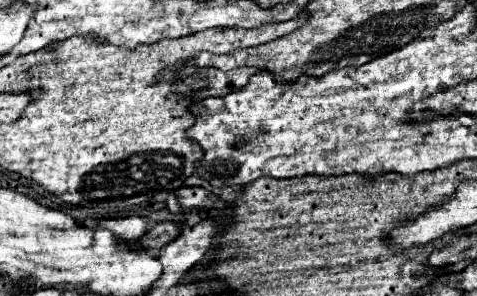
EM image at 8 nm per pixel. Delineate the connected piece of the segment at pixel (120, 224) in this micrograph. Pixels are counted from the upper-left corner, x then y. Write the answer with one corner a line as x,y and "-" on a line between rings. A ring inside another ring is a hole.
137,215
115,219
115,221
113,219
111,221
103,219
101,227
107,227
115,235
115,239
119,239
119,241
135,241
145,231
143,229
143,217
137,217

